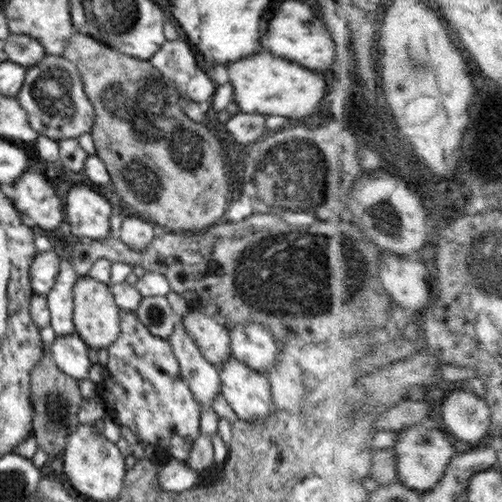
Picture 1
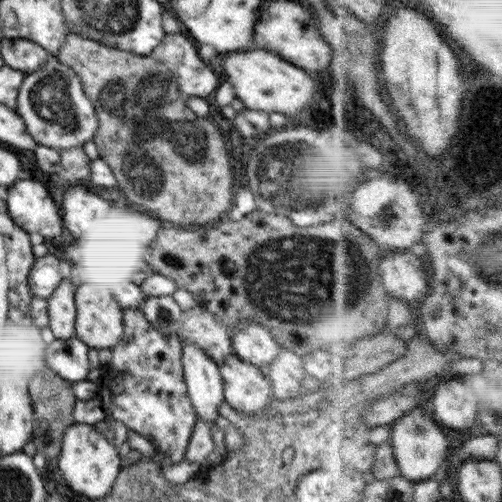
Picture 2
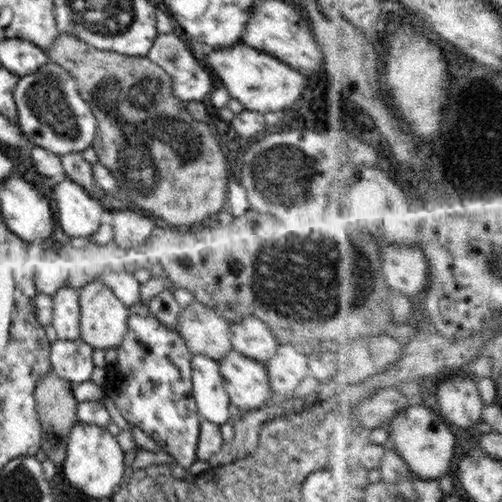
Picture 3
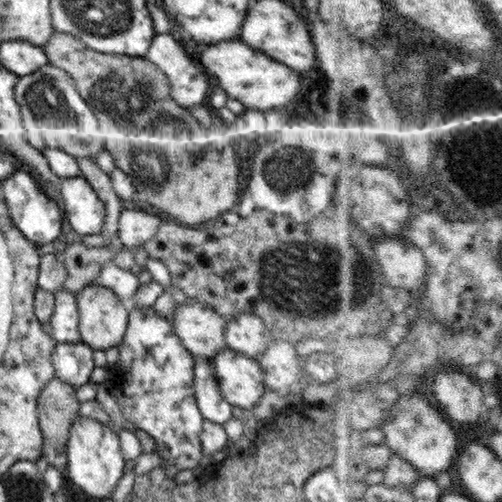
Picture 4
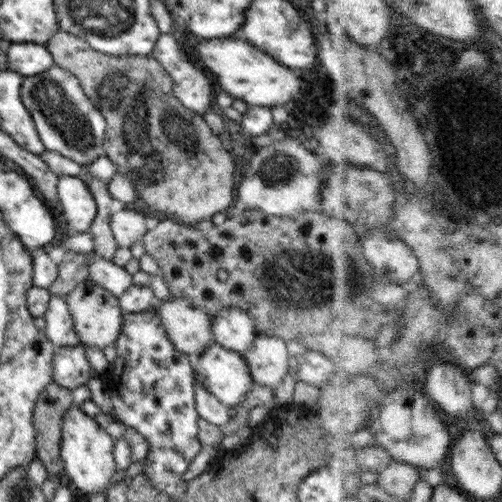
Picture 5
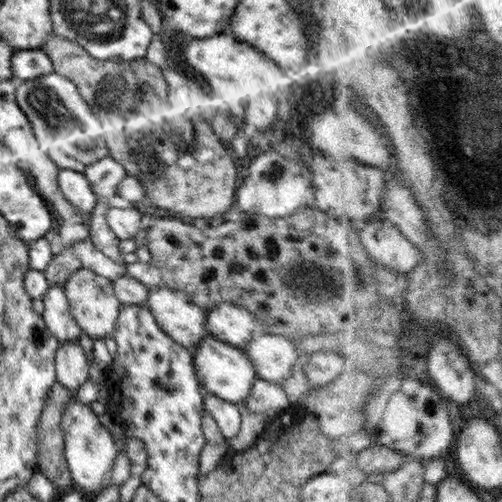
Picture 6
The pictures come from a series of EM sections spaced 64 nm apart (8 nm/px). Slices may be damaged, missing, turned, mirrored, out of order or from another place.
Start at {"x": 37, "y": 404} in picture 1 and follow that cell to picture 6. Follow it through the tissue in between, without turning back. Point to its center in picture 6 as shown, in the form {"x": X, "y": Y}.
{"x": 51, "y": 463}

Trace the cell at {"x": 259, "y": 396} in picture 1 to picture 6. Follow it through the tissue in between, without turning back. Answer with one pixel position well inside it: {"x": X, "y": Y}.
{"x": 226, "y": 371}

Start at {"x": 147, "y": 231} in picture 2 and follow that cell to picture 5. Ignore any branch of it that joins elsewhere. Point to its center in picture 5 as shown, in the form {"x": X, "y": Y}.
{"x": 128, "y": 227}

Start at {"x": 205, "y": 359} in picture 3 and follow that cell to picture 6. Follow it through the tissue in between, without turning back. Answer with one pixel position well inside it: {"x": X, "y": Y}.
{"x": 229, "y": 417}

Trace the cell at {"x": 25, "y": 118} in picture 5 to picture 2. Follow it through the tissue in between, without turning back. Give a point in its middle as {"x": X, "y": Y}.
{"x": 5, "y": 85}

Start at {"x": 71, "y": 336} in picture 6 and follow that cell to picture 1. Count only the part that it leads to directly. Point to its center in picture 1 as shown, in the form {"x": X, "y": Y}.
{"x": 60, "y": 301}

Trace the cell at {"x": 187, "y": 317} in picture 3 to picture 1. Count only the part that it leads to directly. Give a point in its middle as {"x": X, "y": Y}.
{"x": 213, "y": 340}

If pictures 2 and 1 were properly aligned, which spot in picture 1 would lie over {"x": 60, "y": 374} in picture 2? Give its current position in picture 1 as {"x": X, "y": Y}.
{"x": 62, "y": 373}

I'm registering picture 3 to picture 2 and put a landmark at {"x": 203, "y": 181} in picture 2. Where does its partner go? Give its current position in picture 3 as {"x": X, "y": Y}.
{"x": 198, "y": 181}

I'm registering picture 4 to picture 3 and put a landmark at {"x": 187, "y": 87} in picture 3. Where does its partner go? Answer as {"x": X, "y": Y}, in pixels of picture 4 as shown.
{"x": 186, "y": 87}

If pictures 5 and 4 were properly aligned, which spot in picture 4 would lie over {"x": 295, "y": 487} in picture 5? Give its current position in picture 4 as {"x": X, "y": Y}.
{"x": 301, "y": 487}

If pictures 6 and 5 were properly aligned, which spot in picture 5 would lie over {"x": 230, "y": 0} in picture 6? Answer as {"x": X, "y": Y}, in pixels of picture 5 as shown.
{"x": 236, "y": 1}

